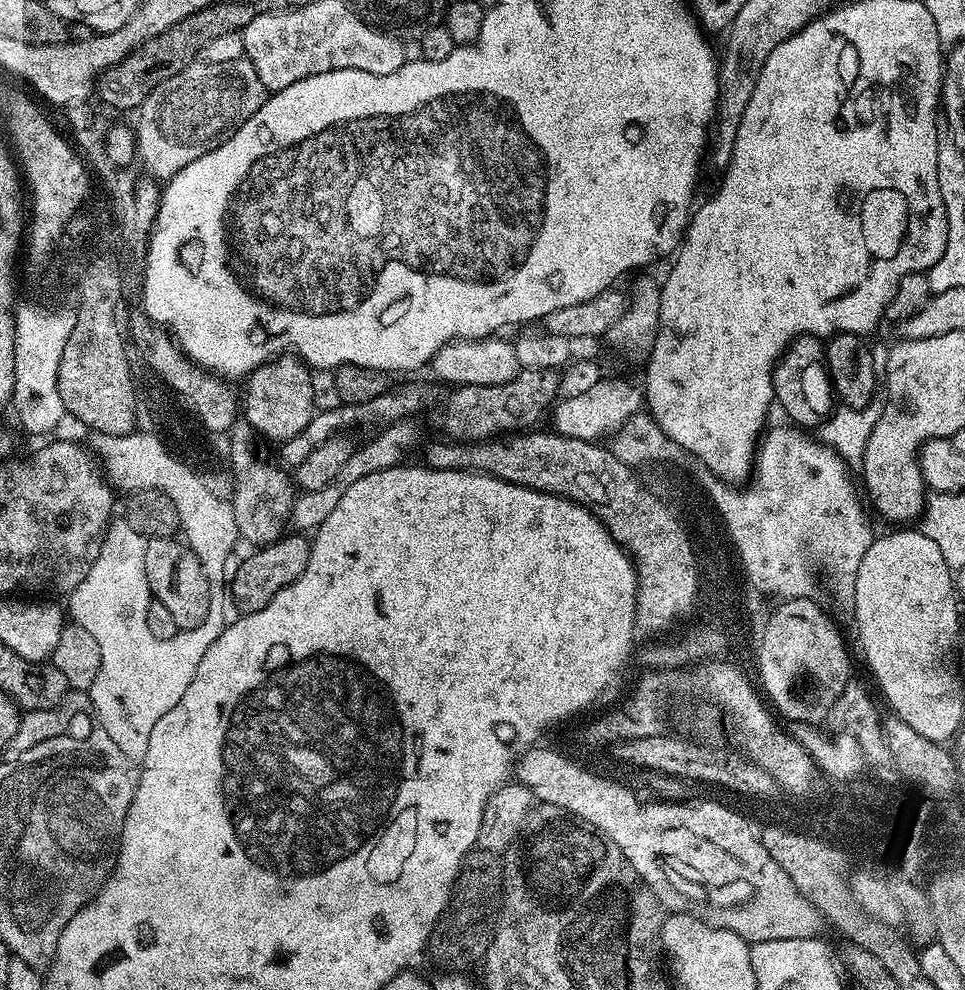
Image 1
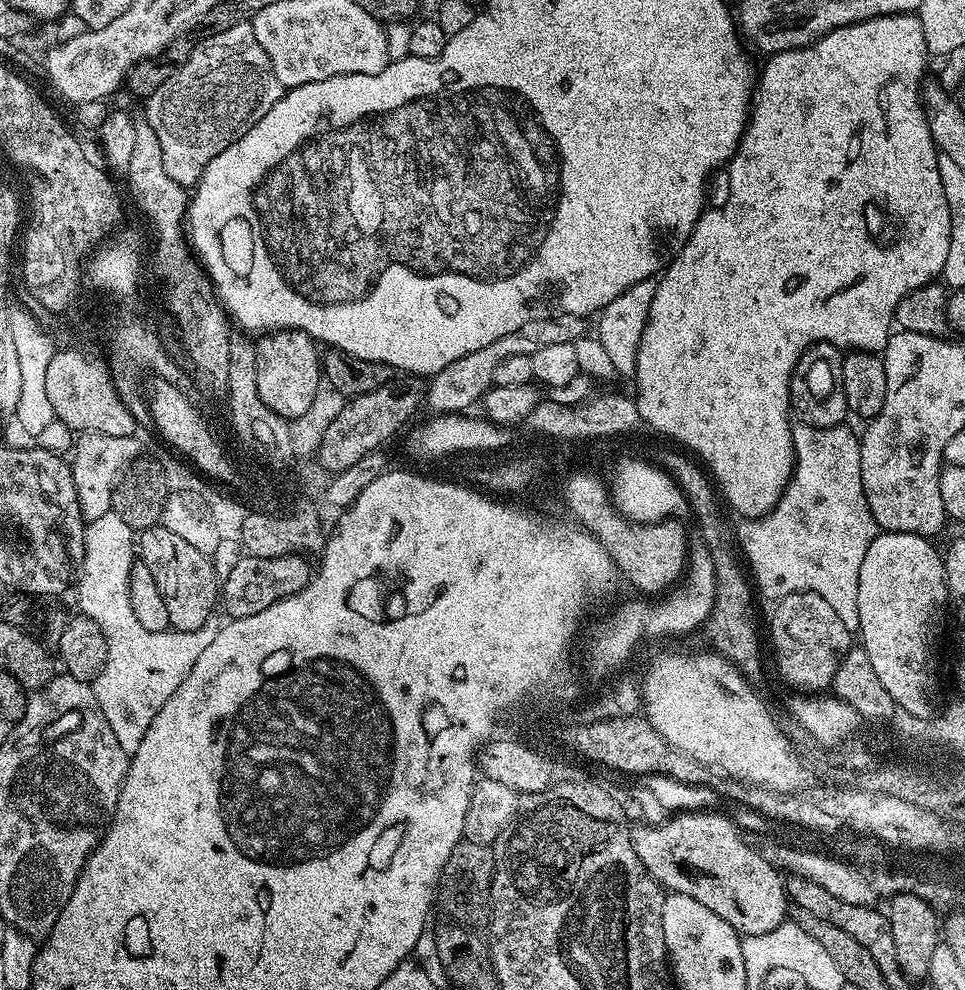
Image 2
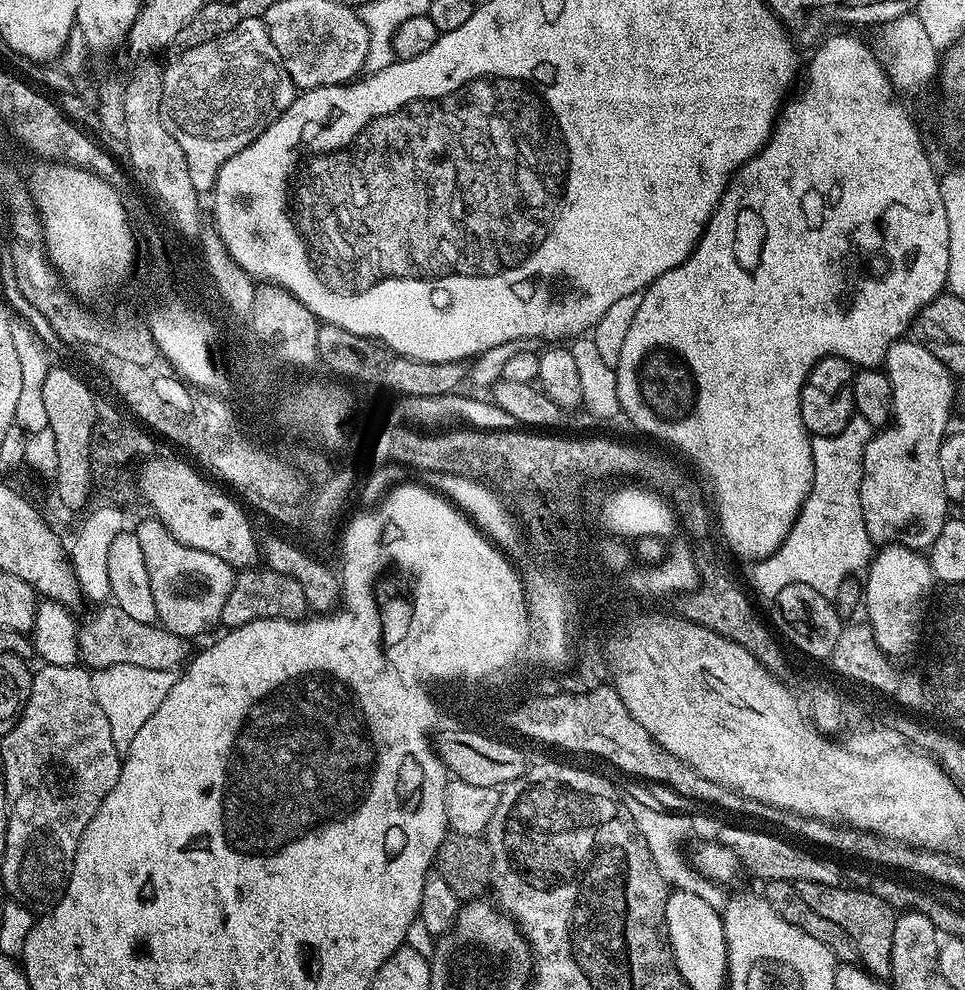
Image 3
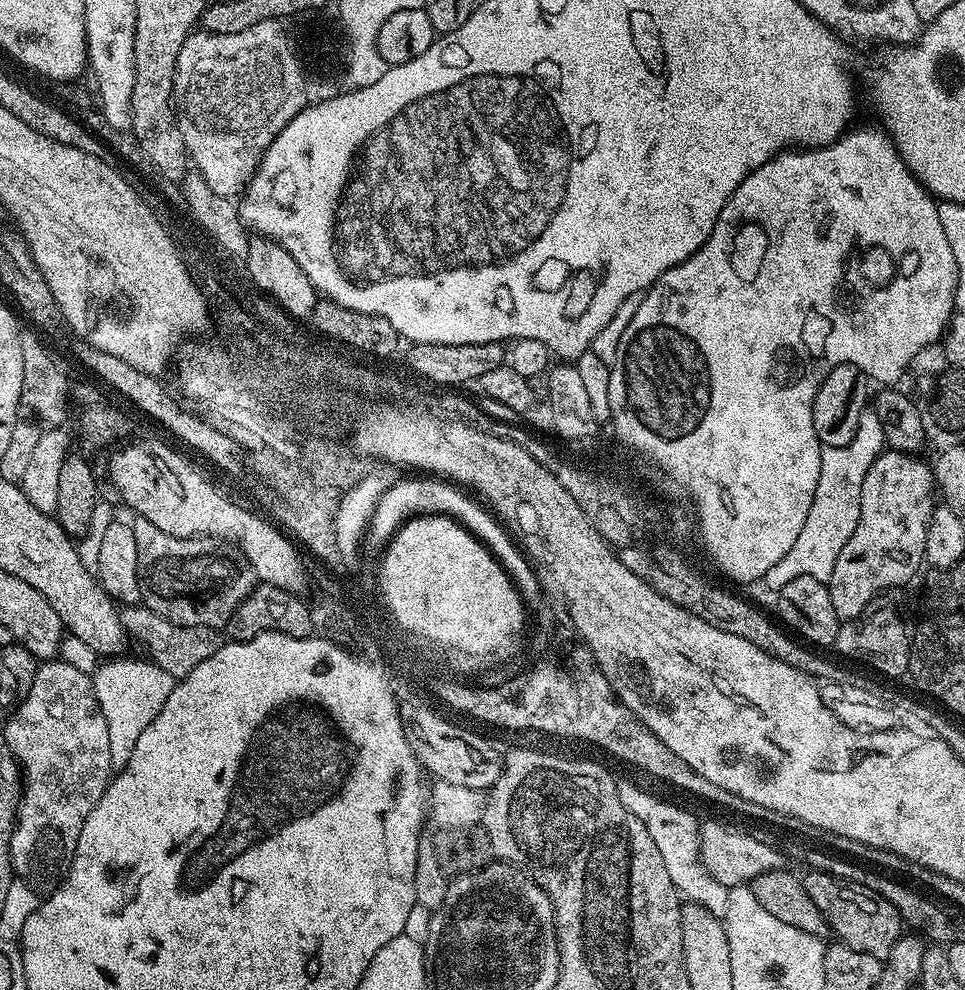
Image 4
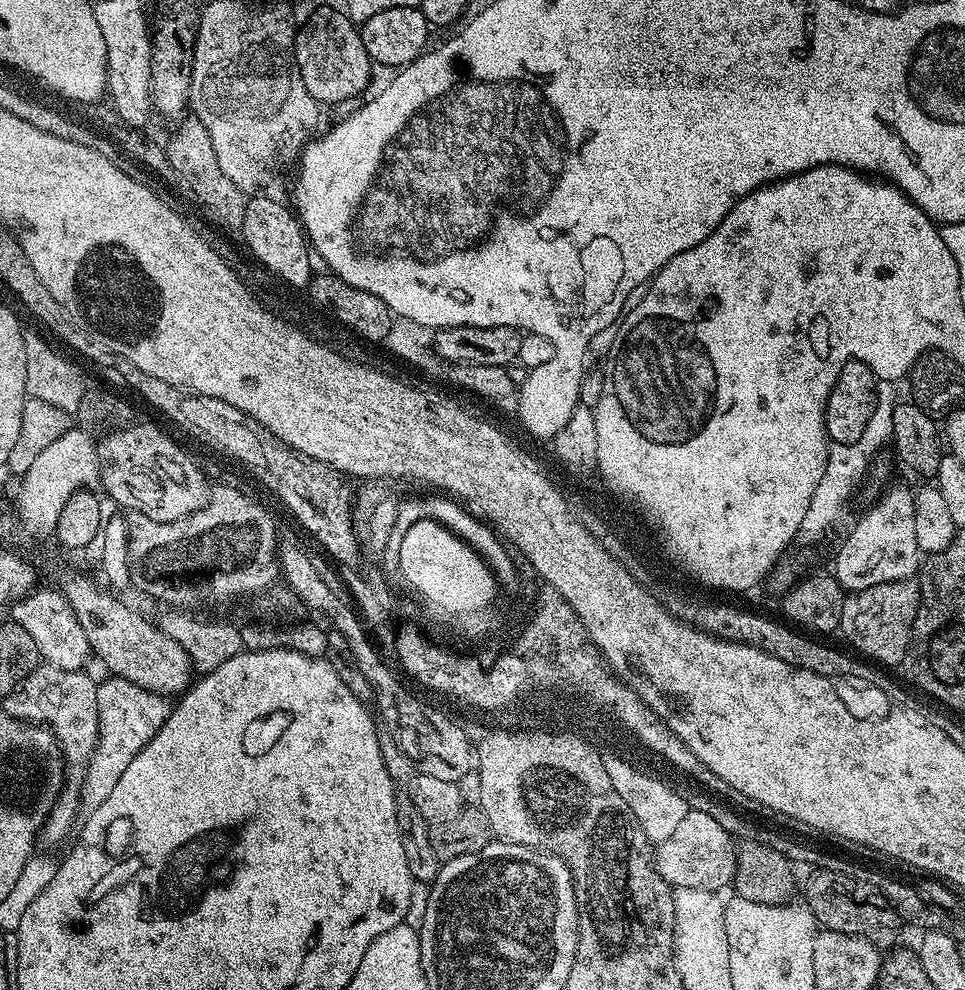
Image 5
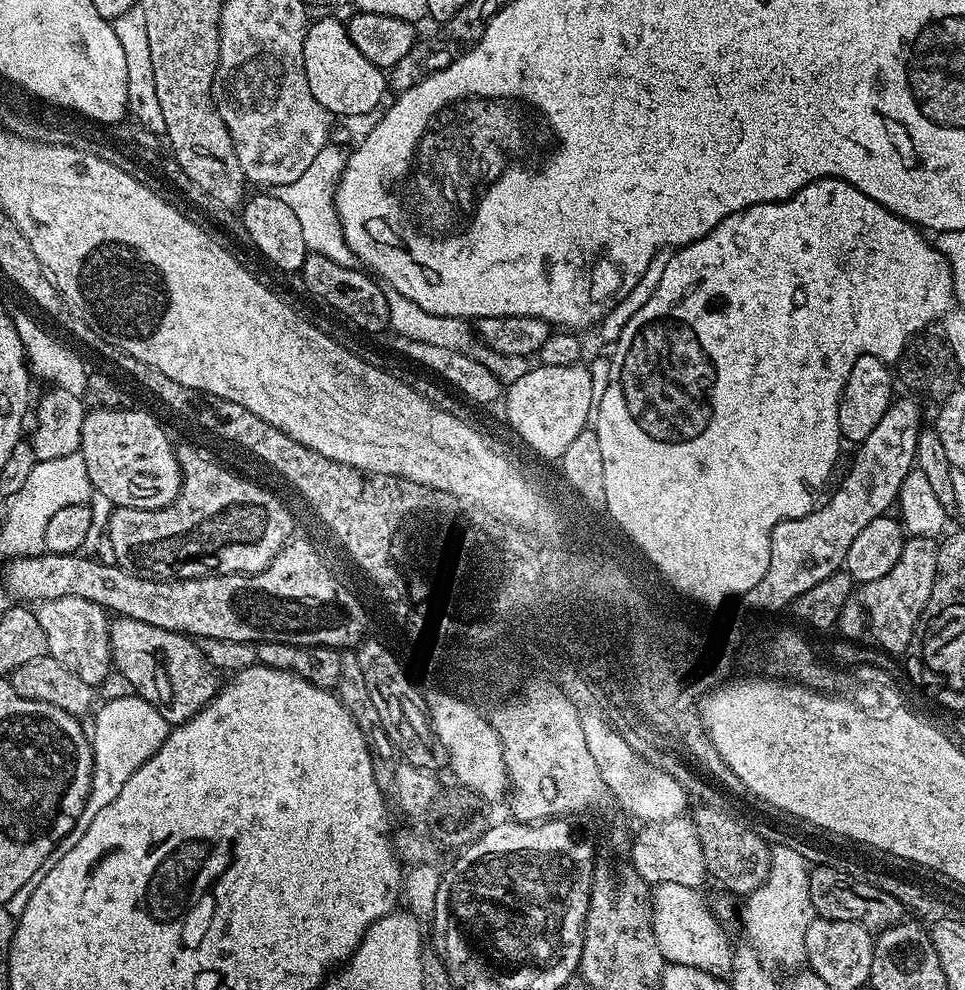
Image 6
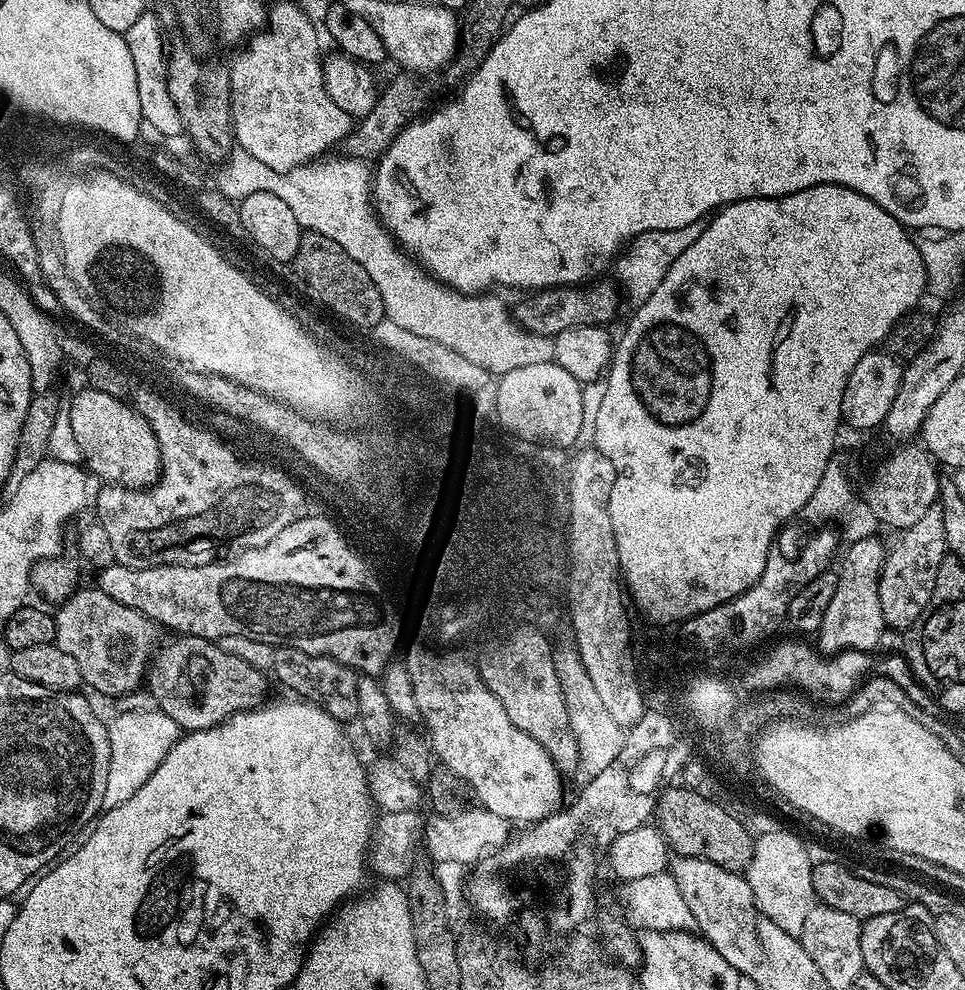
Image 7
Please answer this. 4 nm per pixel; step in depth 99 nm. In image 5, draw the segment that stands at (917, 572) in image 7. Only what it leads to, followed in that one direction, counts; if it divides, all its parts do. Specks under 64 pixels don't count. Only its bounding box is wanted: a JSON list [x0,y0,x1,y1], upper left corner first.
[839,579,920,664]

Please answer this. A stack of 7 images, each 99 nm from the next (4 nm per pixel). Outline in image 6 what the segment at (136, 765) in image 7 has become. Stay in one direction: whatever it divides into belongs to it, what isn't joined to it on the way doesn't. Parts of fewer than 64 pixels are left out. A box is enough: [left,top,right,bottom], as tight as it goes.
[88,694,170,813]

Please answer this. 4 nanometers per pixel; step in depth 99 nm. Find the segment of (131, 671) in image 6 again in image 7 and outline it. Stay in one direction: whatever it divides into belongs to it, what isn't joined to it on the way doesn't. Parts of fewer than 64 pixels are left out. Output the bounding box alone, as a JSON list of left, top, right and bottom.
[146,635,269,733]

